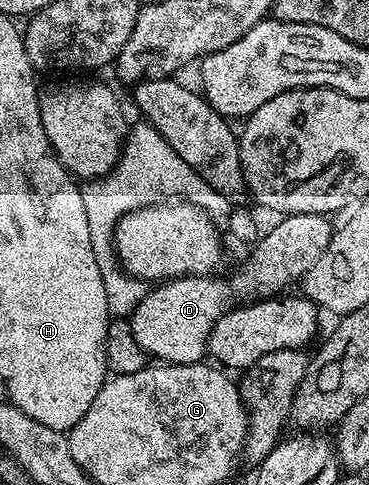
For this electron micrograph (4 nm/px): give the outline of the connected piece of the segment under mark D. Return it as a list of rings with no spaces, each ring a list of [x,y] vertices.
[[[288,215],[277,220],[279,223],[271,229],[270,232],[266,231],[265,234],[259,238],[258,242],[253,244],[250,255],[250,260],[247,261],[243,267],[238,267],[226,280],[218,279],[214,275],[184,275],[180,279],[167,279],[159,282],[157,285],[151,286],[146,292],[146,296],[140,301],[140,305],[136,305],[133,315],[129,316],[130,328],[136,337],[136,345],[140,345],[142,354],[149,357],[154,361],[161,361],[163,364],[167,363],[200,363],[207,358],[207,347],[209,345],[209,334],[212,333],[213,326],[226,311],[230,311],[235,307],[243,304],[249,304],[254,300],[264,300],[271,297],[278,297],[283,294],[287,289],[289,283],[297,284],[302,276],[308,273],[308,269],[312,269],[312,265],[316,265],[316,261],[320,261],[320,257],[324,253],[324,249],[328,249],[330,238],[334,236],[336,227],[335,224],[330,224],[331,220],[325,215]]]

